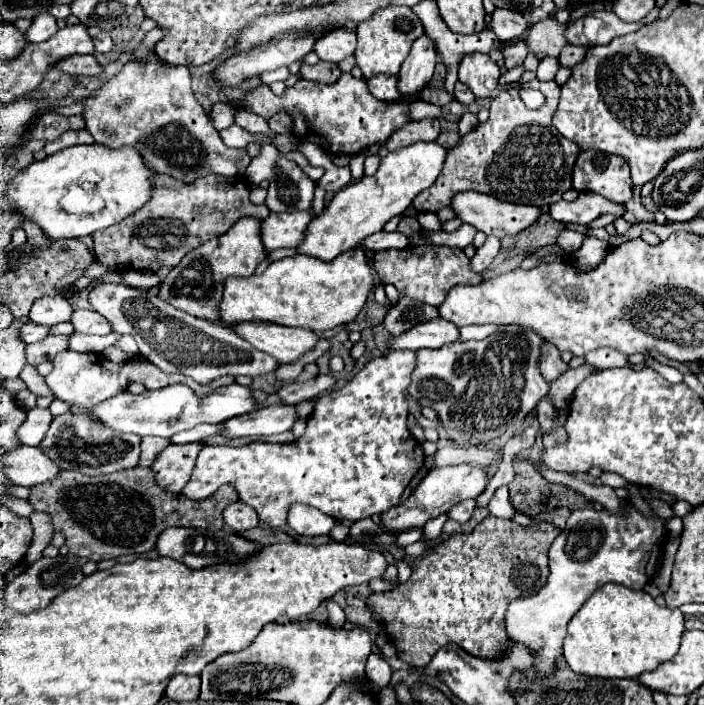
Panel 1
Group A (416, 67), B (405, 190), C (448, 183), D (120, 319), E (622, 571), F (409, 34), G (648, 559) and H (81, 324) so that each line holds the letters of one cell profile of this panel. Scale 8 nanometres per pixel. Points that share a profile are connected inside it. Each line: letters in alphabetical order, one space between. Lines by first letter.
A
B
C
D
E G
F
H

